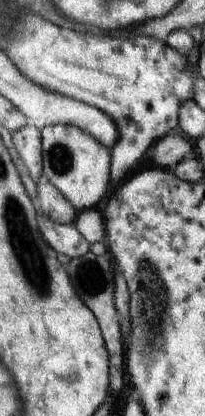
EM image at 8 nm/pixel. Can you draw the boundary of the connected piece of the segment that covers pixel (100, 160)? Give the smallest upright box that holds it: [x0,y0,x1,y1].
[40,124,110,212]

